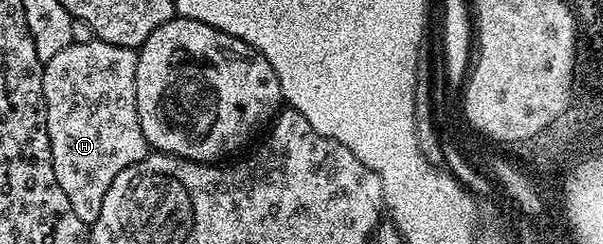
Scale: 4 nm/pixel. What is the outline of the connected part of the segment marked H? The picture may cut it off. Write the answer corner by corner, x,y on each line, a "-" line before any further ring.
99,40
72,42
49,62
43,63
44,68
44,103
46,104
46,132
50,136
50,156
54,160
54,176
58,176
58,184
66,197
70,199
70,208
78,220
86,224
94,223
102,213
102,200
106,200
106,192
110,192
110,184
114,184
114,176
134,164
138,164
147,154
150,147
146,136
142,136
142,124
138,122
138,104
136,103
136,55
137,51
130,46
115,46

